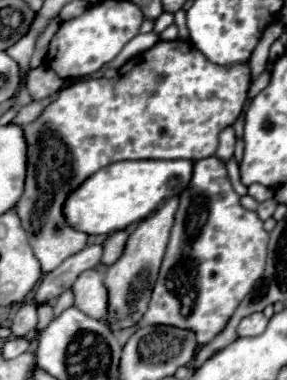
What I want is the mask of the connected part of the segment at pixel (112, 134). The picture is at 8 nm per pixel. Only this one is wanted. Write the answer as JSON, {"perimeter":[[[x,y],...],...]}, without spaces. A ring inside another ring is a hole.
{"perimeter":[[[158,41],[152,49],[132,57],[122,65],[114,79],[90,79],[76,83],[60,93],[44,113],[30,125],[24,125],[28,143],[28,177],[26,189],[16,205],[22,227],[28,233],[28,243],[44,273],[54,271],[64,259],[86,247],[86,233],[74,231],[62,217],[64,199],[86,177],[114,161],[124,159],[188,159],[196,161],[210,157],[218,147],[218,133],[236,121],[248,89],[252,85],[248,63],[222,67],[210,63],[190,41]]]}

